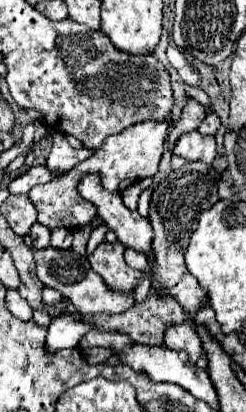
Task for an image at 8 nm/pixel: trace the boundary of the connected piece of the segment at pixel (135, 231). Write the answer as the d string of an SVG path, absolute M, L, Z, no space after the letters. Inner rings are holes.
M85 175L79 185L79 195L93 203L97 207L97 213L105 221L105 225L117 235L117 239L131 249L145 251L149 255L149 265L151 265L151 237L153 229L147 219L143 219L137 211L129 211L123 201L119 191L111 193L103 189L101 177L99 175Z

